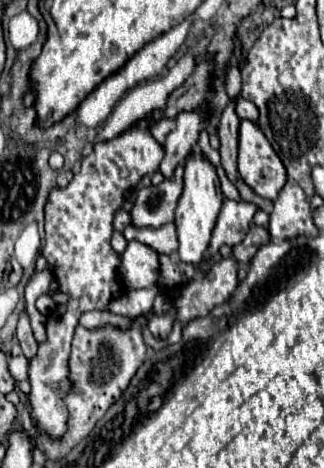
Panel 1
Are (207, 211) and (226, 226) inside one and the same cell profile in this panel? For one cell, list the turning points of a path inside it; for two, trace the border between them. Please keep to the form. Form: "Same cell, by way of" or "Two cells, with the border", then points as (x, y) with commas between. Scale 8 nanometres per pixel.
Two cells, with the border (205, 260), (204, 257), (208, 252), (212, 233), (225, 198)

